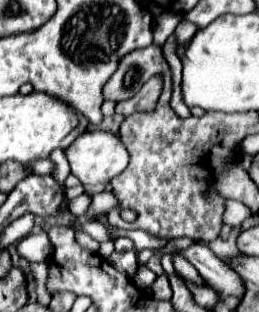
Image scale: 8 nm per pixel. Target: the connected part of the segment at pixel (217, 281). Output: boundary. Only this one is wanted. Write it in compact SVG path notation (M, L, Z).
M192 244L186 250L176 250L176 254L182 254L198 272L202 278L206 278L218 292L222 294L232 294L232 296L242 296L242 280L240 276L230 270L208 246L204 244Z

